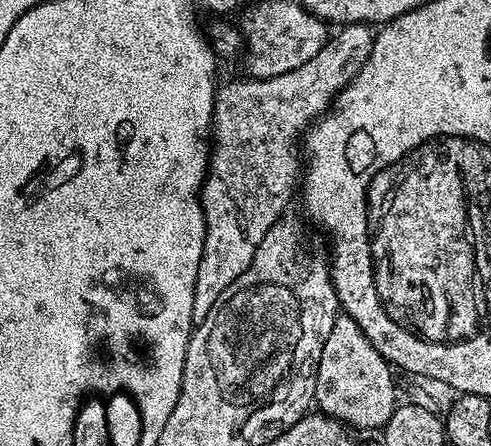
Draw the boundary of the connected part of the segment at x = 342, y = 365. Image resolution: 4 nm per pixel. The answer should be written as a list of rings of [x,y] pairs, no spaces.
[[[337,315],[334,327],[330,327],[330,335],[326,335],[322,359],[318,363],[315,404],[319,412],[353,430],[383,430],[398,404],[392,373],[393,366],[374,347],[374,343],[366,339],[362,327],[358,327],[350,316]]]

